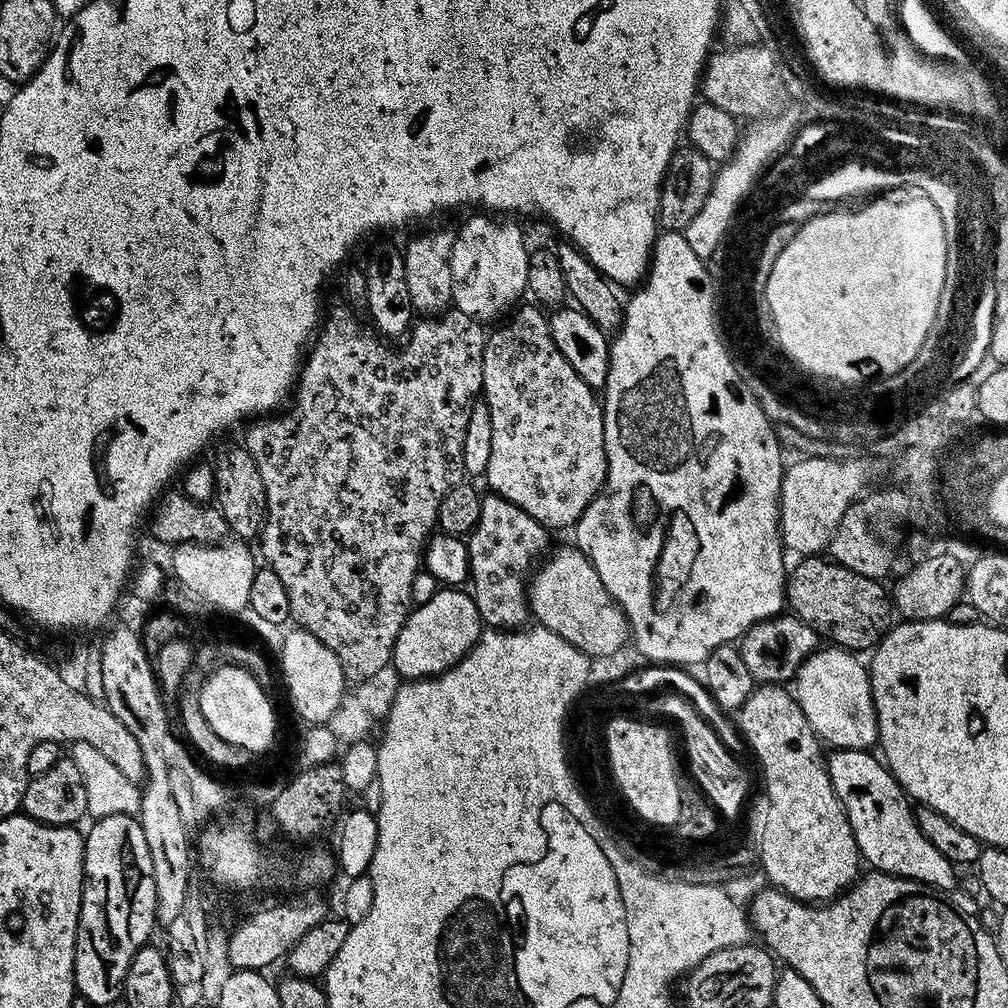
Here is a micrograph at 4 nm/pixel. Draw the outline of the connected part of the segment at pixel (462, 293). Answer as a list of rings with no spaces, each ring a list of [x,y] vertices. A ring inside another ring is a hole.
[[[482,212],[464,221],[460,228],[457,227],[451,246],[451,276],[452,276],[452,301],[453,307],[464,314],[480,321],[489,323],[488,320],[501,319],[509,313],[518,303],[518,298],[524,296],[528,289],[527,267],[529,266],[529,247],[526,246],[521,228],[508,221],[508,218],[497,218]]]

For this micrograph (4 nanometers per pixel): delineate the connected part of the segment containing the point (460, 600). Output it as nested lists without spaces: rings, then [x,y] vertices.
[[[440,586],[435,594],[408,613],[406,622],[392,648],[391,665],[401,678],[419,680],[438,676],[452,668],[471,650],[480,638],[482,621],[474,598],[463,587]]]

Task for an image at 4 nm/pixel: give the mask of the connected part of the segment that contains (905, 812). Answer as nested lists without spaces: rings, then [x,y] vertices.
[[[839,749],[826,760],[834,794],[846,810],[863,863],[872,864],[868,866],[877,872],[889,872],[891,876],[904,876],[937,890],[949,890],[956,884],[957,869],[942,858],[930,842],[926,842],[922,830],[918,830],[916,825],[909,797],[887,767],[877,757],[876,761],[872,754],[868,750]]]

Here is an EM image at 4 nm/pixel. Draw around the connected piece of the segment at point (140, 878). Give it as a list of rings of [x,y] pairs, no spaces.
[[[114,814],[113,816],[102,816],[95,821],[96,824],[84,836],[84,889],[82,890],[82,902],[80,903],[80,925],[76,931],[76,953],[74,954],[74,978],[76,979],[76,990],[79,995],[87,998],[93,1006],[100,1004],[112,1004],[121,999],[126,982],[126,970],[130,970],[130,962],[134,954],[138,954],[140,948],[149,943],[152,931],[158,928],[156,921],[156,894],[154,880],[154,866],[151,865],[150,849],[146,846],[145,835],[142,826],[135,815]]]

